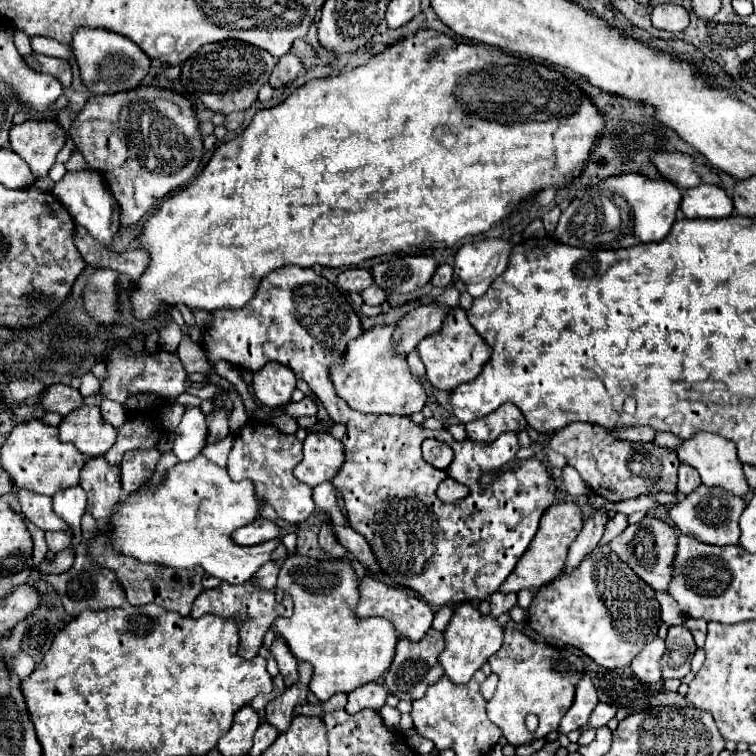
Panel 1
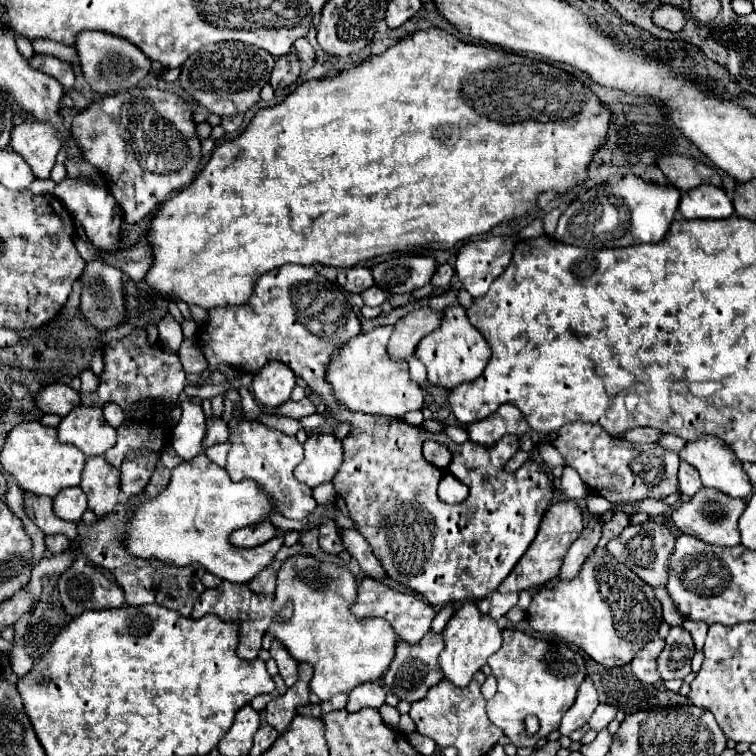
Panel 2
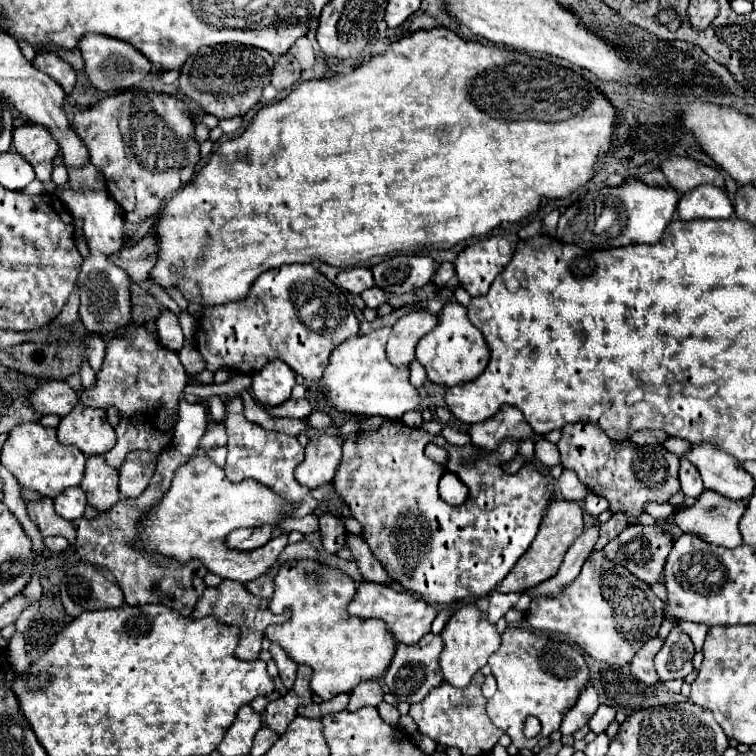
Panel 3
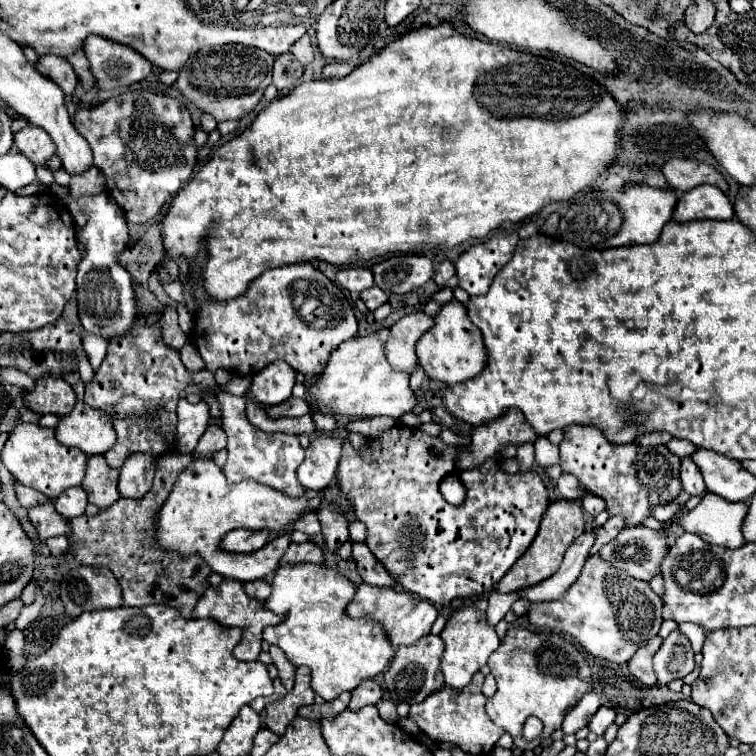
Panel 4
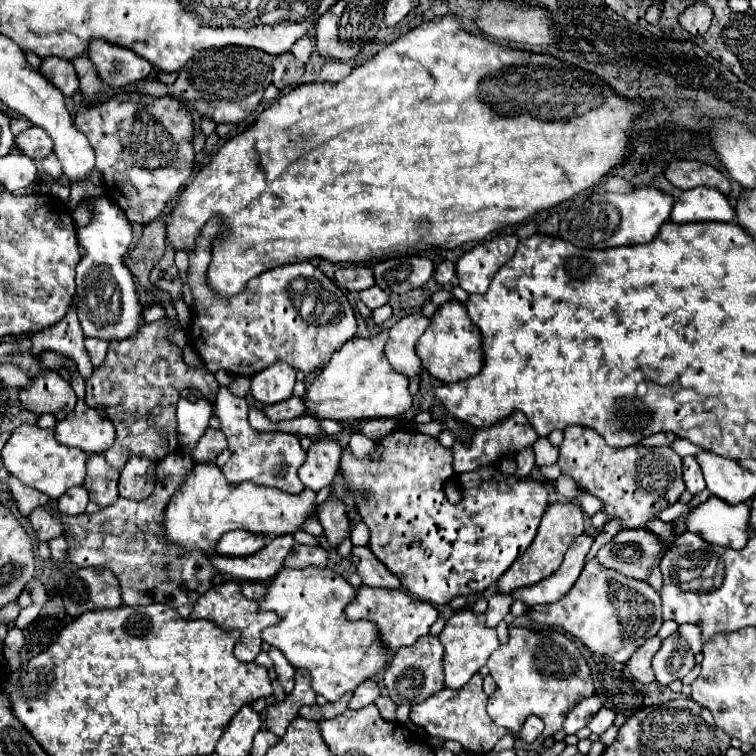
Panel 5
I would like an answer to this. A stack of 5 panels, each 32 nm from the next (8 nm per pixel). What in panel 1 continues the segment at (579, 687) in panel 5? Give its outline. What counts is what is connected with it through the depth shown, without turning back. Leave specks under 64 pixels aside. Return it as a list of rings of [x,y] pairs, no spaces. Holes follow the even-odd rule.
[[[512,628],[504,630],[504,644],[488,660],[488,664],[500,678],[496,694],[488,700],[488,718],[502,730],[504,738],[512,746],[532,744],[538,738],[546,738],[548,732],[558,730],[564,712],[574,702],[576,684],[584,676],[584,664],[580,656],[546,642],[538,642]],[[528,714],[536,714],[540,720],[540,726],[534,734],[530,734],[524,726],[524,718]]]

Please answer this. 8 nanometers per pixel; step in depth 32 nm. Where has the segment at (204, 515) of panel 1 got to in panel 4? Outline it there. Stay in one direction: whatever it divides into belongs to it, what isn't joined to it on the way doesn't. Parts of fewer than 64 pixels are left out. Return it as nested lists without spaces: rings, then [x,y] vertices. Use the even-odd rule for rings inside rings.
[[[194,458],[194,462],[188,466],[188,472],[180,476],[180,480],[176,482],[176,490],[172,490],[172,494],[164,502],[164,508],[160,510],[156,540],[158,544],[162,544],[162,548],[176,550],[182,556],[192,554],[204,556],[204,560],[208,560],[208,566],[224,578],[240,582],[266,580],[268,574],[274,574],[280,568],[280,560],[286,548],[292,544],[290,534],[272,538],[264,548],[256,550],[250,556],[234,556],[230,552],[222,552],[220,550],[222,536],[236,528],[270,530],[278,534],[292,532],[292,524],[304,516],[310,498],[312,498],[310,490],[304,496],[292,498],[282,492],[276,492],[274,488],[256,484],[252,480],[232,484],[226,480],[224,472],[212,460]]]

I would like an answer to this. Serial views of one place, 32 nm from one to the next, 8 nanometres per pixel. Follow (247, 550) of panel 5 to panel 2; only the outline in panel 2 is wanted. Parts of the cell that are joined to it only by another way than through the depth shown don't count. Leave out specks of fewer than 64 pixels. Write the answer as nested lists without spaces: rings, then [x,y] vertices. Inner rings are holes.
[[[256,524],[256,528],[238,528],[230,534],[230,544],[236,548],[256,548],[276,536],[272,524]]]

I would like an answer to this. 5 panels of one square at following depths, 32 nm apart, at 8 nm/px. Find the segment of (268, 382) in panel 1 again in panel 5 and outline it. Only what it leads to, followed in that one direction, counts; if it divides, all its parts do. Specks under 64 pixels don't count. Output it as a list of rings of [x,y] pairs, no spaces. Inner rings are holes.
[[[276,362],[252,376],[250,394],[260,404],[278,404],[292,396],[296,384],[296,370],[286,362]]]

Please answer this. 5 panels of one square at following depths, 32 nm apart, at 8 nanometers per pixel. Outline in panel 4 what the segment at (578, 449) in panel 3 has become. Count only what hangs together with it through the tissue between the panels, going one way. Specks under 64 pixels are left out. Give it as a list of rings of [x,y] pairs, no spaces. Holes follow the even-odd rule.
[[[588,426],[564,428],[564,440],[560,442],[560,466],[562,472],[576,476],[586,492],[602,498],[610,516],[620,514],[626,526],[642,526],[642,522],[652,516],[652,506],[668,504],[682,492],[680,458],[666,446],[612,446],[604,436],[600,436],[600,432],[596,432],[596,428]]]

